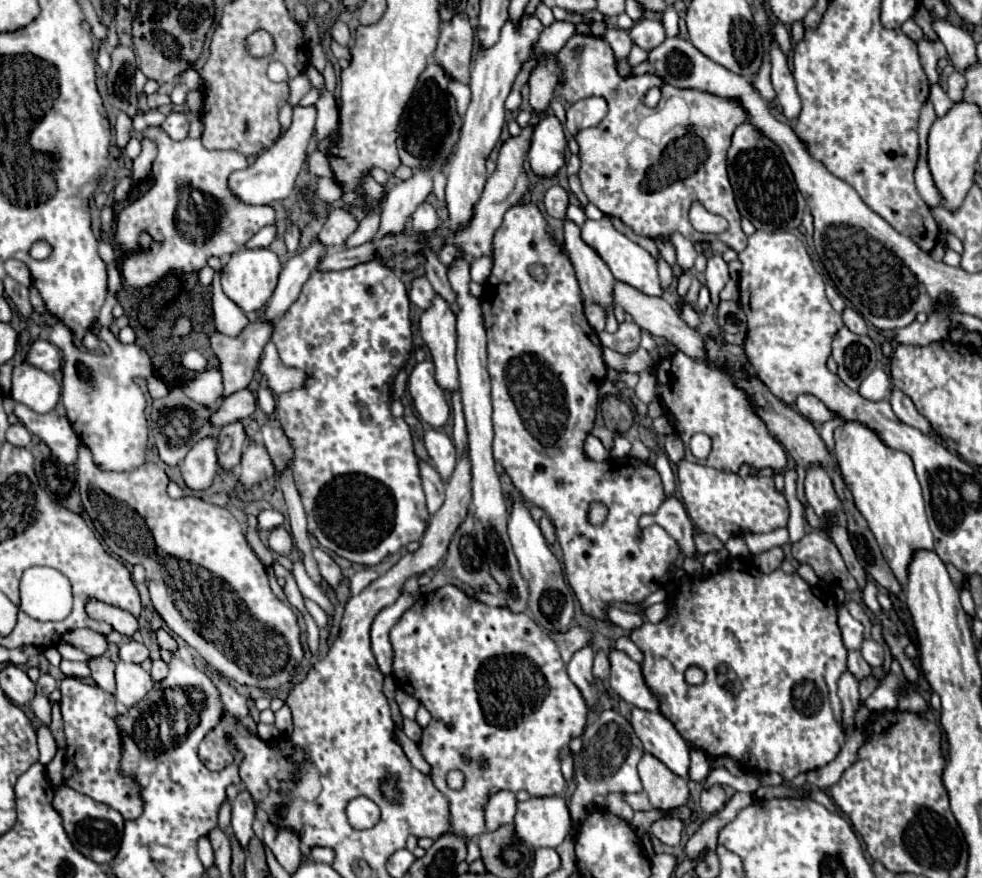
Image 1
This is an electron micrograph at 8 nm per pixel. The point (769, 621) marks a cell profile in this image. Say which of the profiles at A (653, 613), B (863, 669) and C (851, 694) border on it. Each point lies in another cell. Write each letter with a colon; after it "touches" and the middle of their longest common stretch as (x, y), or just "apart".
A: touches (661, 619)
B: touches (846, 660)
C: touches (840, 697)

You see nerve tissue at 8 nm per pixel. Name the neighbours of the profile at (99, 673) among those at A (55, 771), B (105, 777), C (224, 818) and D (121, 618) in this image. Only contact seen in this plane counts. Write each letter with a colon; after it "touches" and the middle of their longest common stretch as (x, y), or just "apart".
A: apart
B: touches (100, 686)
C: apart
D: apart

